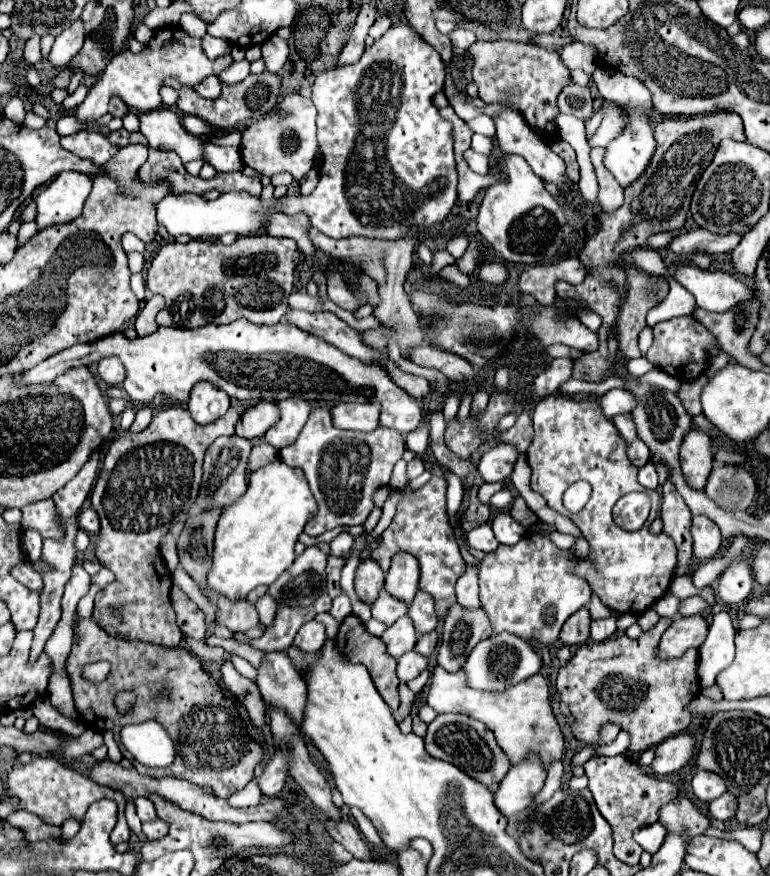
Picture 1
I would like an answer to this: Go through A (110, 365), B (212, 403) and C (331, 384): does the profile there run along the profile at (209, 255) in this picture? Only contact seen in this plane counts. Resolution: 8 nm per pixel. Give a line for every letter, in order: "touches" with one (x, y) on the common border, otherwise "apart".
A: apart
B: apart
C: touches (221, 324)

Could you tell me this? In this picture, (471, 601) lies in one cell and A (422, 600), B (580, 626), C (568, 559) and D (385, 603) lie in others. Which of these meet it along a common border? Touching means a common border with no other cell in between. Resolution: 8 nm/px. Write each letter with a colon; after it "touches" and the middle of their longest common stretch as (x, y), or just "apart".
A: apart
B: apart
C: touches (478, 585)
D: apart

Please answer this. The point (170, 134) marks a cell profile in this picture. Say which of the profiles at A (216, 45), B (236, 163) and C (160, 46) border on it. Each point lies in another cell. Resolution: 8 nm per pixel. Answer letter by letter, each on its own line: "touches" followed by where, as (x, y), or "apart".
A: apart
B: touches (200, 148)
C: touches (149, 109)

